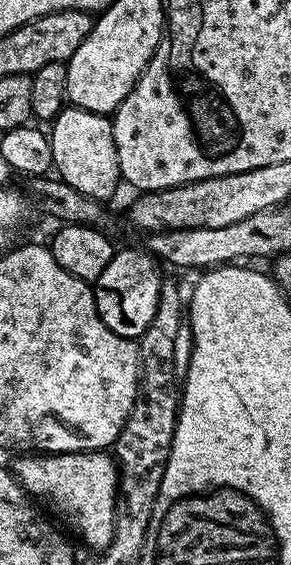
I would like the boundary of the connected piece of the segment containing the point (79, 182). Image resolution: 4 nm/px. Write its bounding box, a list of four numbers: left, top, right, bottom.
[50,105,121,200]

